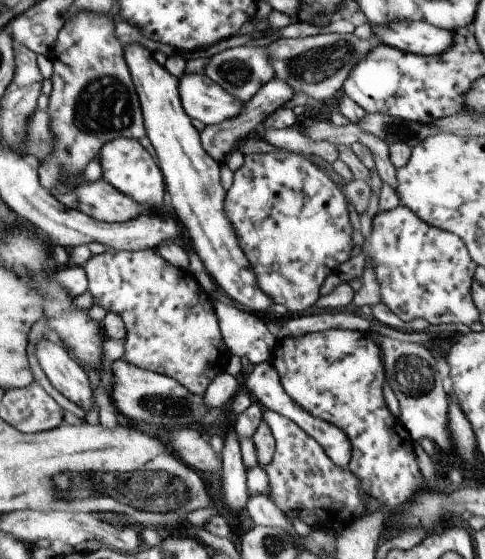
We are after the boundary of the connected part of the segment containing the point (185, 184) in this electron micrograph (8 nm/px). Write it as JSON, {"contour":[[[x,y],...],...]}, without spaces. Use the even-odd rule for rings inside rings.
{"contour":[[[130,43],[130,45],[126,45],[125,49],[126,60],[133,75],[138,96],[141,99],[147,137],[156,149],[156,159],[165,175],[165,183],[172,200],[176,219],[188,230],[193,243],[193,250],[201,259],[216,286],[230,299],[243,305],[244,309],[265,317],[271,312],[270,307],[274,304],[274,299],[258,283],[258,275],[253,262],[250,261],[249,255],[246,254],[241,245],[237,226],[230,220],[227,211],[229,194],[220,183],[220,166],[222,163],[216,161],[214,157],[210,157],[210,153],[206,153],[205,146],[202,145],[201,141],[201,132],[198,132],[198,129],[192,125],[192,118],[186,113],[185,106],[182,104],[180,79],[174,77],[164,65],[155,61],[154,53],[150,49],[146,49],[144,45]]]}

